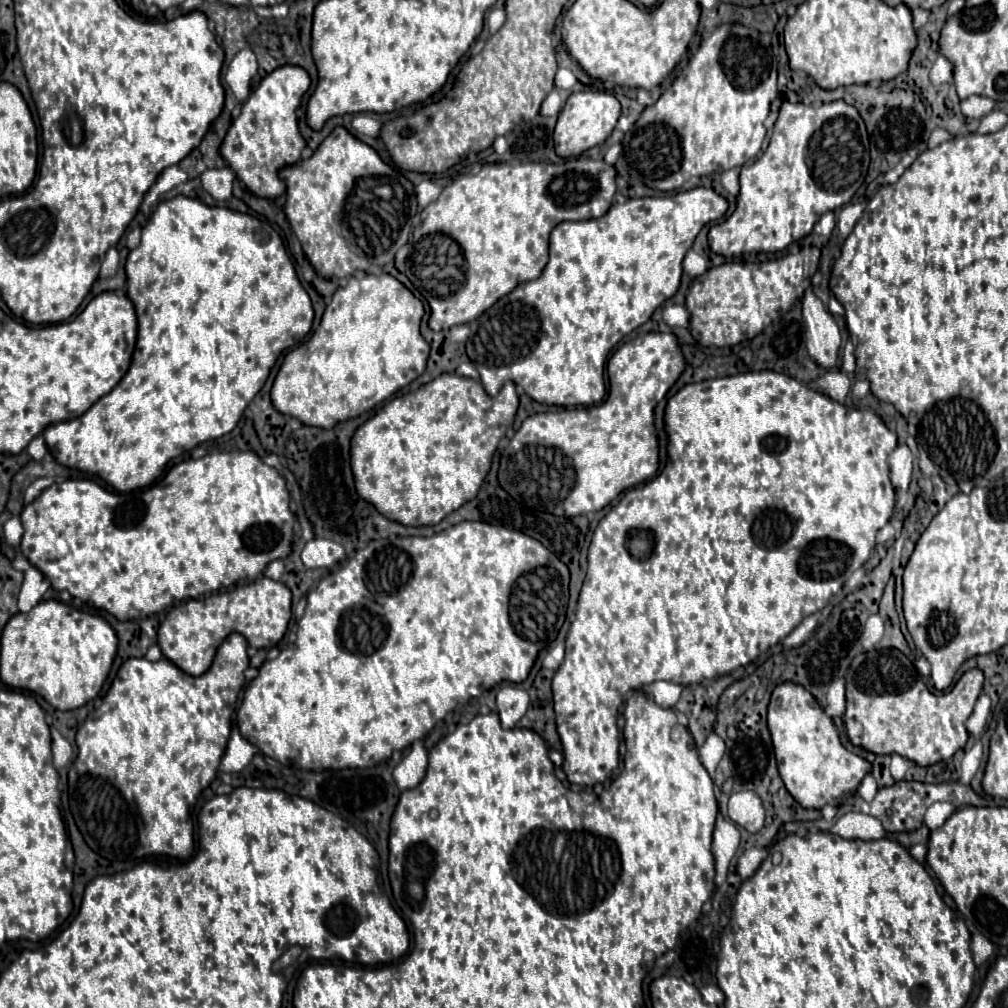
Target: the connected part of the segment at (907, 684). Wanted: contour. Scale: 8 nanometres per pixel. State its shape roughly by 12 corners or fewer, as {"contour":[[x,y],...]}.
{"contour":[[894,648],[852,660],[848,738],[918,766],[966,746],[984,674],[928,692]]}

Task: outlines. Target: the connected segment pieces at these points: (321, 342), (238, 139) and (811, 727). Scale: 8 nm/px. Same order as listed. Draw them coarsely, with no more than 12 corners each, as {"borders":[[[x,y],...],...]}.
{"borders":[[[350,278],[284,356],[272,404],[334,428],[424,370],[424,304]],[[270,72],[242,104],[220,152],[260,198],[306,142],[296,110],[310,76]],[[798,684],[776,686],[768,728],[802,808],[838,806],[872,770]]]}

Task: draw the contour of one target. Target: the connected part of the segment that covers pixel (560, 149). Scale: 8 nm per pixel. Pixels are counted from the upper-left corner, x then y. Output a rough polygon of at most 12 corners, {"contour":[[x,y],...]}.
{"contour":[[574,92],[556,122],[562,158],[602,144],[620,118],[606,92]]}

